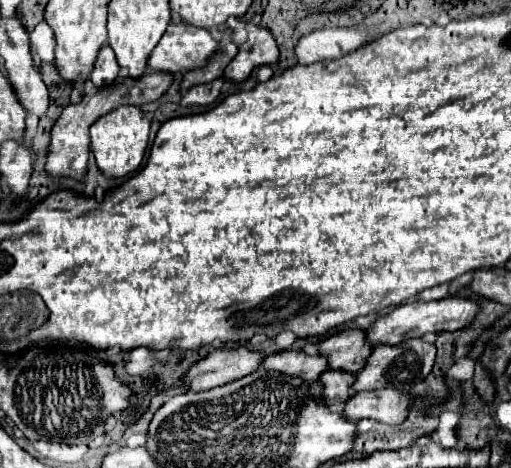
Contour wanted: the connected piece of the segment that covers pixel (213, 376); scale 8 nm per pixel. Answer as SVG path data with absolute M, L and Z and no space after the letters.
M245 346L233 350L215 350L207 358L193 364L181 382L187 384L191 392L215 388L255 372L265 356L265 352L249 350Z

